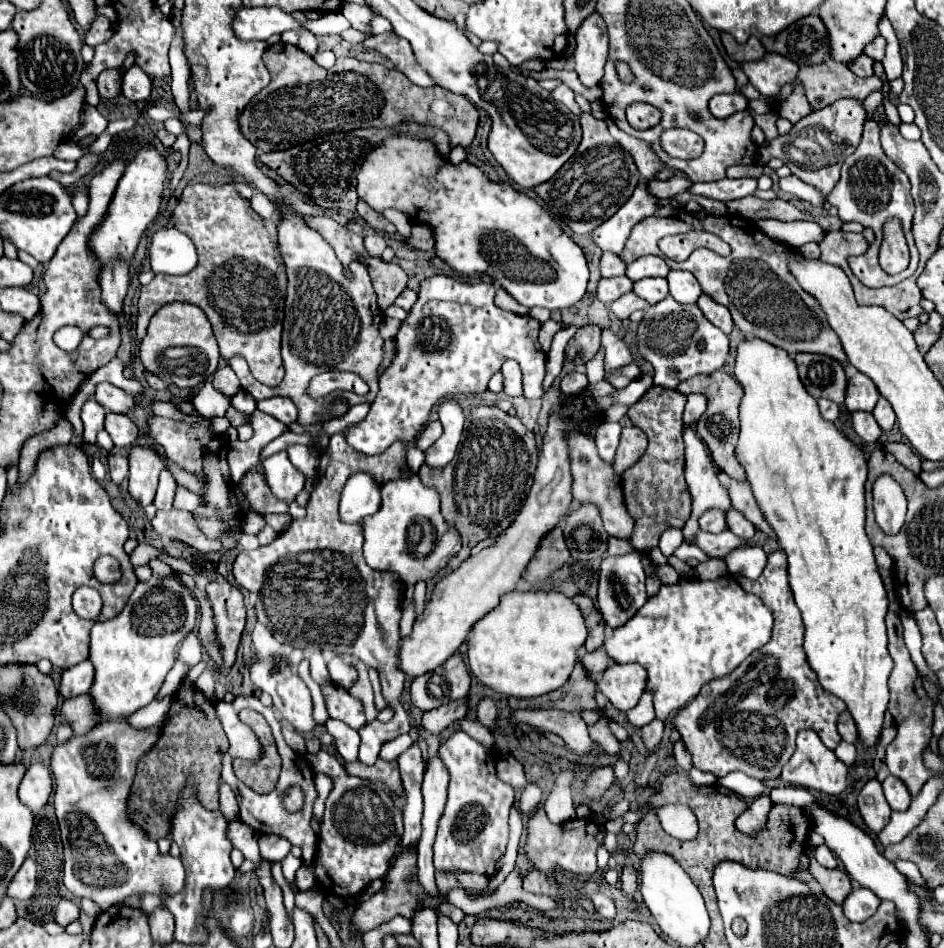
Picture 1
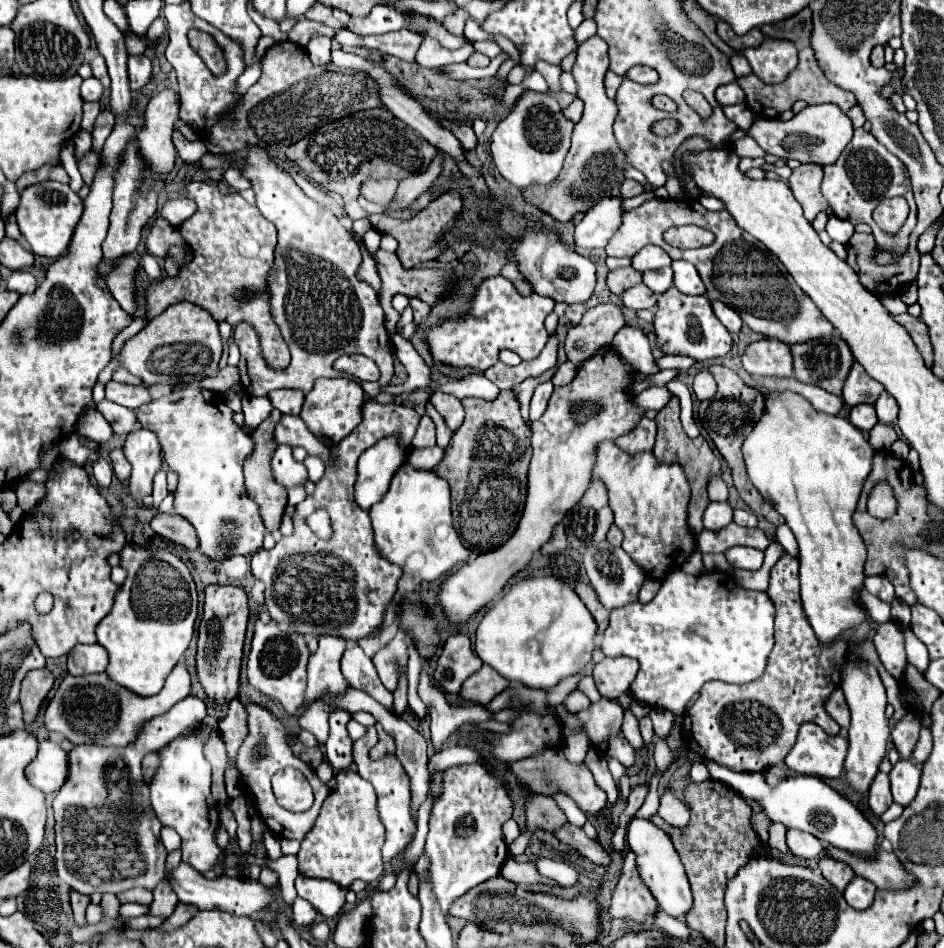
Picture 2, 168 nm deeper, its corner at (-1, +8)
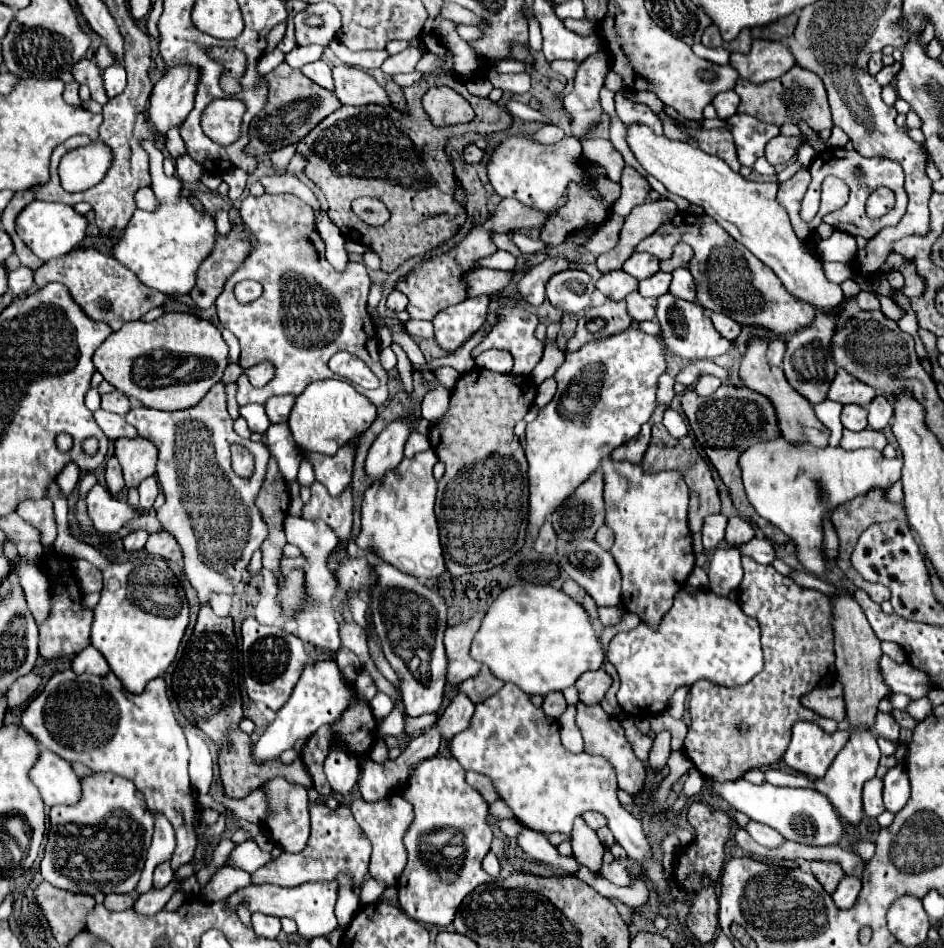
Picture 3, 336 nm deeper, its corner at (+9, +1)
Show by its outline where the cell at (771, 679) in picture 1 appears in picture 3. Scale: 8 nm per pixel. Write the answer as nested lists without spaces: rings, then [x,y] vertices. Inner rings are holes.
[[[743,557],[745,577],[739,585],[737,603],[743,613],[755,617],[761,629],[761,647],[765,653],[765,669],[753,677],[753,681],[741,687],[721,687],[707,679],[697,681],[689,693],[691,725],[685,739],[685,753],[693,761],[695,769],[711,781],[735,781],[743,773],[755,767],[777,763],[789,745],[791,727],[795,721],[807,719],[819,723],[825,731],[837,731],[837,721],[825,719],[815,711],[801,705],[801,697],[821,683],[835,679],[835,651],[833,651],[833,629],[831,629],[831,599],[815,589],[805,589],[783,577],[769,565],[759,565],[751,557]]]

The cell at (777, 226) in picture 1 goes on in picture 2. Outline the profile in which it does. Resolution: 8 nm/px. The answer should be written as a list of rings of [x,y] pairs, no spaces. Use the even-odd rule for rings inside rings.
[[[831,216],[829,222],[827,222],[827,226],[825,226],[825,230],[827,230],[827,234],[829,234],[833,240],[845,244],[845,242],[851,238],[851,234],[855,232],[855,226],[853,226],[849,220],[841,220],[841,218],[837,218],[837,216]]]

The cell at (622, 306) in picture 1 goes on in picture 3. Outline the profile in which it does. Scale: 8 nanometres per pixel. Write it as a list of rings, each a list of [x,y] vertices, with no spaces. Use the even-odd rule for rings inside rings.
[[[633,291],[627,295],[627,311],[635,321],[651,321],[655,317],[657,299],[645,299],[639,295],[639,291]]]

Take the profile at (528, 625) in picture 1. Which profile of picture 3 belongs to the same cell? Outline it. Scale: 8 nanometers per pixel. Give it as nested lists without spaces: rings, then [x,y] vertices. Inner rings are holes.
[[[533,583],[513,585],[491,603],[471,643],[471,655],[479,663],[487,665],[493,671],[493,675],[497,675],[503,681],[513,681],[529,695],[547,695],[549,691],[563,691],[565,687],[575,685],[579,675],[583,675],[585,671],[601,669],[605,661],[605,651],[599,643],[597,631],[589,621],[587,611],[561,589]]]

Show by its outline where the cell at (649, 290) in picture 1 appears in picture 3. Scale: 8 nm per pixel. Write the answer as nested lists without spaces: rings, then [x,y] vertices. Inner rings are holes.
[[[657,271],[657,275],[639,283],[639,293],[643,297],[655,297],[657,299],[657,297],[669,293],[669,283],[671,283],[671,273]]]

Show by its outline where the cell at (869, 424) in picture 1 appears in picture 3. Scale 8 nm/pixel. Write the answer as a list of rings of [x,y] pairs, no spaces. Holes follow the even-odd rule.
[[[843,405],[841,423],[849,431],[863,431],[867,429],[867,409],[857,405]]]

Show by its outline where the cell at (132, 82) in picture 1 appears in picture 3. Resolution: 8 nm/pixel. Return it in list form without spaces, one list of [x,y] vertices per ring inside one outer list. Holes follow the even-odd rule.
[[[111,65],[103,71],[103,87],[105,87],[105,93],[109,97],[115,97],[119,95],[127,85],[127,73],[121,65]]]

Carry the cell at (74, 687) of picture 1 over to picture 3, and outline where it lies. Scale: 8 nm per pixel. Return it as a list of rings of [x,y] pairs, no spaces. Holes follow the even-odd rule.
[[[87,645],[75,659],[73,659],[73,671],[79,671],[79,673],[91,673],[91,675],[107,675],[111,669],[109,669],[109,663],[105,661],[105,657],[93,647],[93,645]]]

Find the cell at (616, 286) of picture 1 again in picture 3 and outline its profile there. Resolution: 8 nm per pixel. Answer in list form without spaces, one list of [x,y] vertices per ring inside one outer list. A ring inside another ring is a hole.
[[[609,271],[609,273],[601,275],[597,281],[597,289],[613,301],[621,301],[629,293],[637,291],[637,285],[639,285],[639,281],[631,275],[627,275],[625,271]]]

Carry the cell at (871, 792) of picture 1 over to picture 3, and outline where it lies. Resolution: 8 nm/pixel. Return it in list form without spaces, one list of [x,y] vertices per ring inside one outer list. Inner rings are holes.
[[[879,777],[865,783],[865,787],[863,787],[863,809],[865,809],[867,817],[879,817],[885,811],[881,793],[883,793],[883,781]]]

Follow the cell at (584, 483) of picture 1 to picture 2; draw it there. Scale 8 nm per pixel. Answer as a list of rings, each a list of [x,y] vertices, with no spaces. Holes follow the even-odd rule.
[[[603,440],[595,448],[595,468],[593,480],[601,480],[609,492],[609,508],[615,514],[615,526],[623,532],[623,550],[637,560],[637,564],[651,576],[663,580],[667,572],[675,570],[673,566],[681,564],[695,548],[693,532],[687,528],[687,500],[689,500],[689,484],[683,476],[681,466],[677,464],[659,464],[651,452],[639,452],[629,456],[627,452],[619,450],[615,442]]]

